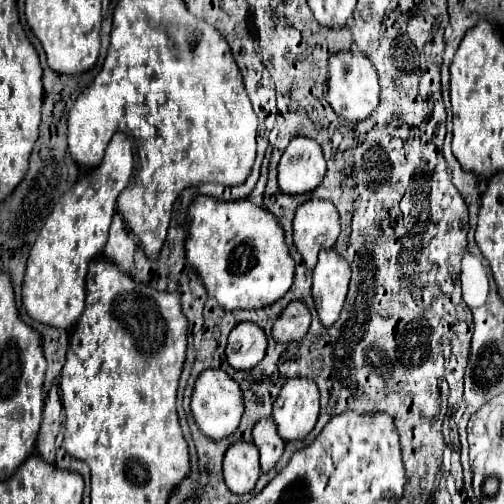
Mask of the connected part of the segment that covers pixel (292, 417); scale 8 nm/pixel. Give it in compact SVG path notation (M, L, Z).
M294 377L284 383L274 401L274 419L284 441L304 439L318 419L320 391L314 381Z

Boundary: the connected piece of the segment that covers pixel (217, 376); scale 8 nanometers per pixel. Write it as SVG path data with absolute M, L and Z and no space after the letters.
M208 369L204 371L192 393L192 415L196 425L202 429L206 437L222 439L228 437L240 423L240 417L244 413L244 395L240 391L240 385L222 369Z

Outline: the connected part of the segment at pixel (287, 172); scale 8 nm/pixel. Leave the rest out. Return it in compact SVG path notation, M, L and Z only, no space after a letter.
M294 137L278 165L278 185L284 193L302 195L314 191L326 175L322 147L310 137Z

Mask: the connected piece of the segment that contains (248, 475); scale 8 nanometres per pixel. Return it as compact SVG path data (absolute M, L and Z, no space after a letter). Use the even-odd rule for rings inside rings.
M236 441L228 447L224 455L224 481L228 489L236 495L244 495L254 489L260 477L258 449L250 441Z

